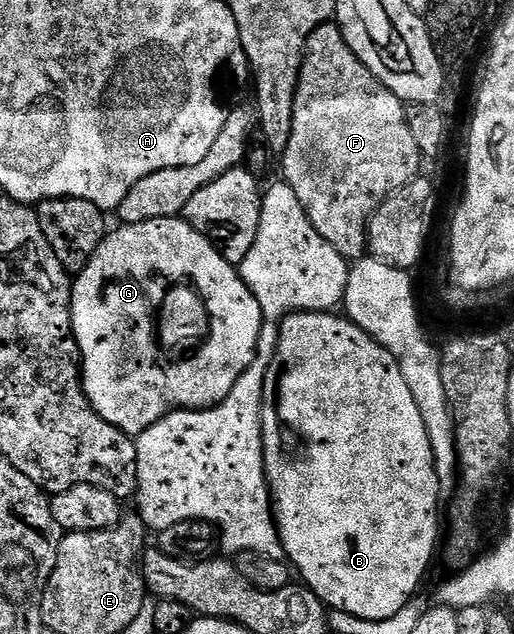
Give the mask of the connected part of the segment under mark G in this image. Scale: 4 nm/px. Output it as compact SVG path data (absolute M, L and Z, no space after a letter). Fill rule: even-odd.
M183 217L126 223L118 228L118 231L110 230L106 234L89 264L72 280L71 317L73 339L81 352L81 386L85 388L85 396L103 421L136 437L170 411L199 411L202 407L222 403L231 389L235 389L235 381L243 377L247 365L251 365L257 356L263 320L259 301L255 301L251 289L247 289L240 270L223 258L217 244L196 231ZM180 279L190 279L197 286L209 314L209 336L190 359L164 363L161 347L157 344L157 331L153 328L153 314L160 309L169 282L177 283Z

